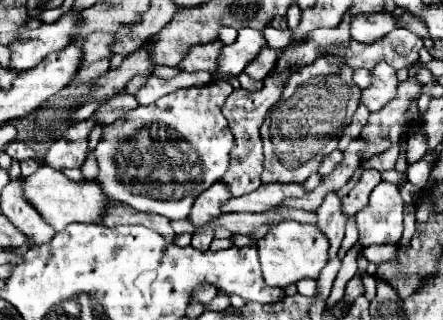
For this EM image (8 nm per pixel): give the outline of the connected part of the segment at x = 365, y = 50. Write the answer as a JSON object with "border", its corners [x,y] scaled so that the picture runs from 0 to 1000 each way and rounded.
{"border":[[[901,88],[856,119],[856,131],[815,138],[792,125],[783,144],[756,144],[752,156],[743,156],[743,169],[761,169],[779,181],[779,194],[792,213],[842,219],[856,194],[874,194],[892,219],[905,219],[946,188],[950,150],[955,150],[955,125],[941,106],[932,106],[919,88]]]}

